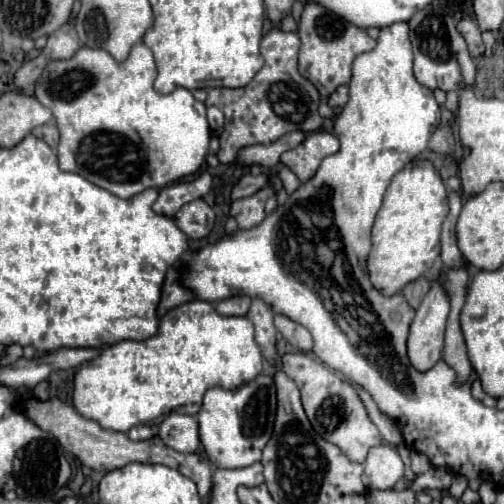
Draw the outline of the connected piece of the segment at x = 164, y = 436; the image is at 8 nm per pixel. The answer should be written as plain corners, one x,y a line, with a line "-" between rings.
170,413
158,429
160,439
180,453
194,453
200,445
198,439
198,421
192,415
182,413

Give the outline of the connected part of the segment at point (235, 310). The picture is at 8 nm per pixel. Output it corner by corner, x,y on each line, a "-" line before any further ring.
246,295
228,297
220,303
216,303
216,311
220,311
220,315
246,315
250,303
252,303
252,299

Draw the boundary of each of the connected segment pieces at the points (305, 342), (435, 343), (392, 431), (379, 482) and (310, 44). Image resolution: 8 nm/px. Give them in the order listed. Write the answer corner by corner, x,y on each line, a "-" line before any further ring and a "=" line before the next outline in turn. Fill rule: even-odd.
276,315
274,317
274,325
276,325
276,329
282,333
282,337
292,345
292,347
296,347
298,351
302,351
302,353
308,353
308,351
312,351
312,337
310,337
310,333
302,327
302,325
298,325
298,323
294,323
292,319
288,319
288,317
284,317
284,315
=
434,281
410,325
408,357
418,371
428,371
442,357
444,329
450,313
450,299
440,281
=
354,385
354,387
356,387
356,391
358,391
358,395
360,395
362,403
366,405
366,409
368,409
368,415
370,415
372,423
378,427
380,435
384,437
384,441
388,441
390,445
396,445
396,447
398,447
398,445
402,445
402,443
404,443
404,437
402,437
400,429
396,427
396,423
378,411
376,403
372,401
372,397
370,397
370,395
360,387
360,385
=
390,445
372,447
364,461
364,485
368,489
392,489
404,477
404,463
=
308,3
304,7
298,35
302,39
300,57
298,57
300,75
304,75
308,81
312,81
322,97
328,97
340,85
348,85
350,83
348,75
350,75
354,57
358,57
360,53
372,51
372,47
376,47
376,41
364,29
346,23
342,17
324,9
318,3

